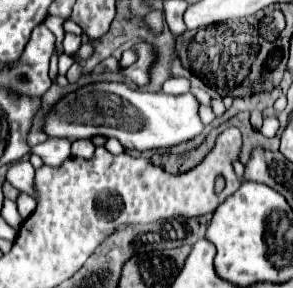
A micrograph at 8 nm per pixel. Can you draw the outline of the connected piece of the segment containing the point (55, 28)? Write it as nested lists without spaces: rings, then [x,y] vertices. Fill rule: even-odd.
[[[48,16],[44,21],[44,24],[47,26],[47,28],[49,28],[49,30],[51,30],[51,32],[56,37],[55,46],[56,46],[58,56],[60,56],[64,52],[63,45],[62,45],[63,38],[65,36],[63,22],[64,19],[55,16]]]

